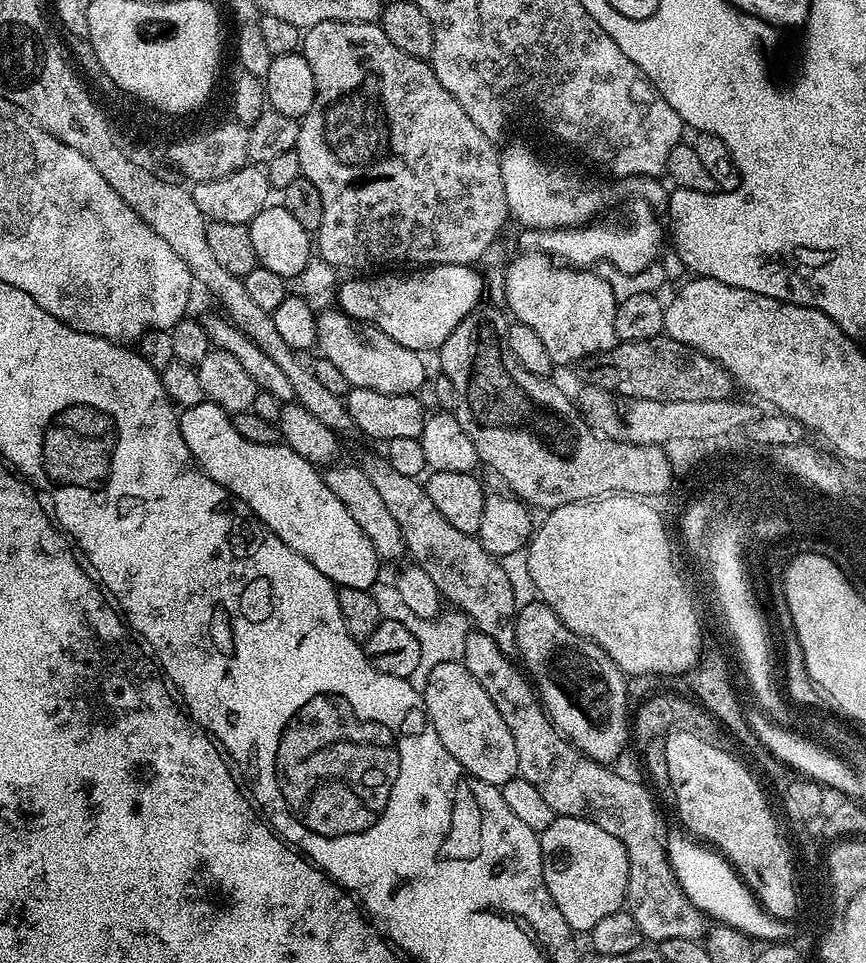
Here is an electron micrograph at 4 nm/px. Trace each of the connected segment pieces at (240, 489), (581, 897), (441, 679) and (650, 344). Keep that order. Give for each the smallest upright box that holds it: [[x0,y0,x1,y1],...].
[[178,400,382,588],[539,816,628,933],[422,662,518,786],[583,334,733,402]]

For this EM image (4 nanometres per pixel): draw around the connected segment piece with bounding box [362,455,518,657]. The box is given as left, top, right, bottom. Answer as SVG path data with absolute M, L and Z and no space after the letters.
M383 455L366 457L362 467L374 490L378 490L383 504L390 509L394 522L398 522L407 555L426 570L426 574L430 574L441 597L447 603L449 600L453 609L463 612L475 631L494 638L502 654L515 657L518 605L503 563L490 555L473 533L454 530L454 526L442 518L438 506L434 506L430 494L426 494L417 477L398 474Z

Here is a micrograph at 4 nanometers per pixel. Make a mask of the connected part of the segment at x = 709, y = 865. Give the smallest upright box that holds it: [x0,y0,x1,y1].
[665,827,794,942]

